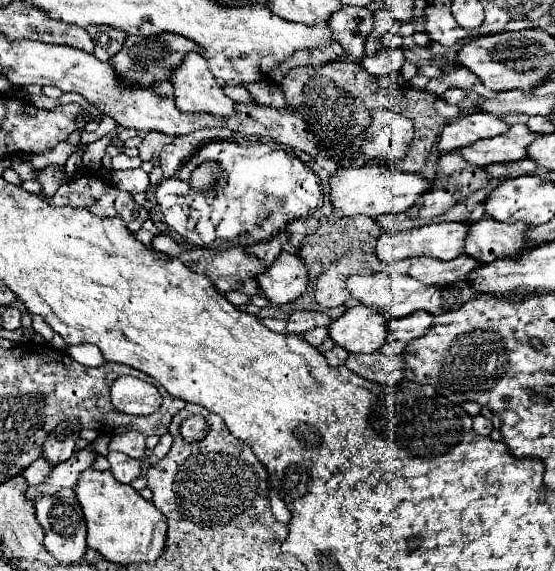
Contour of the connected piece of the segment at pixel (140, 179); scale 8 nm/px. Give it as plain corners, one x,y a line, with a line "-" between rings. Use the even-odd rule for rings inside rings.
127,169
127,171
111,171
113,185
121,191
143,193
149,187
149,175
143,169

